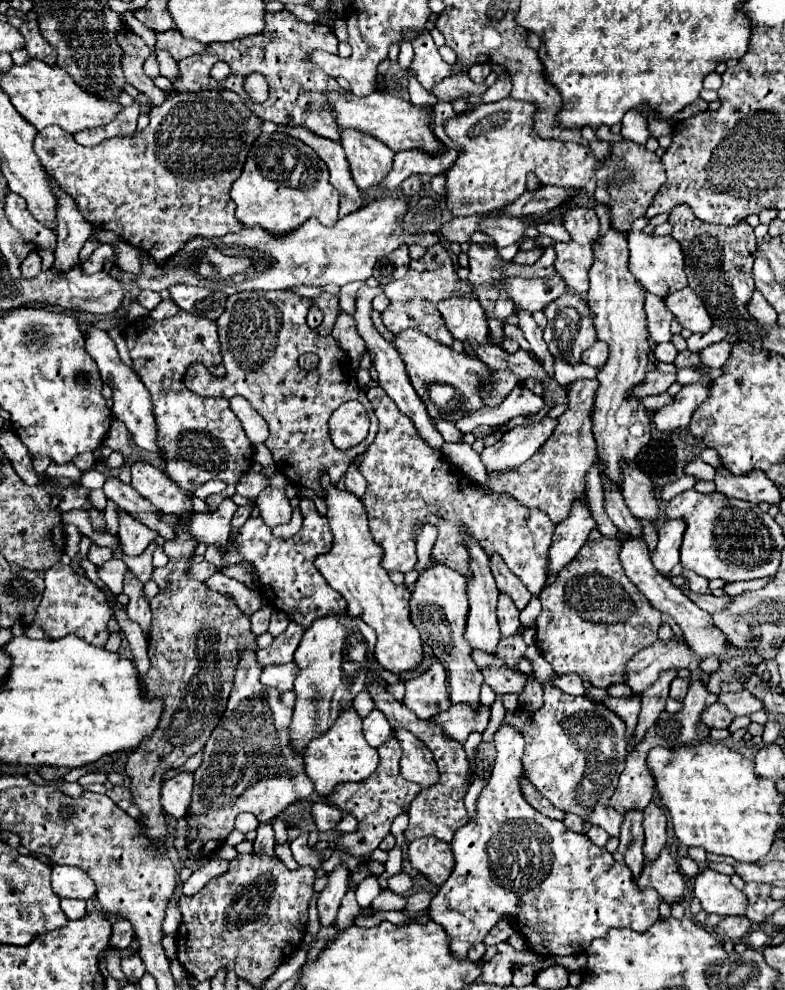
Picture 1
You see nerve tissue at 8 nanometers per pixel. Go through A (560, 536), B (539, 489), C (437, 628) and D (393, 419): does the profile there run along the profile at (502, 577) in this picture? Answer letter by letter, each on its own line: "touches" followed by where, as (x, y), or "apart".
A: apart
B: apart
C: apart
D: touches (510, 571)

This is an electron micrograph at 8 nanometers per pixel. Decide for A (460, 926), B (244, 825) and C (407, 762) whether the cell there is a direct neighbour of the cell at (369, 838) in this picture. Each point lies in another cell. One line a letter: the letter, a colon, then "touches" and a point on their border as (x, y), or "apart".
A: apart
B: apart
C: touches (399, 764)

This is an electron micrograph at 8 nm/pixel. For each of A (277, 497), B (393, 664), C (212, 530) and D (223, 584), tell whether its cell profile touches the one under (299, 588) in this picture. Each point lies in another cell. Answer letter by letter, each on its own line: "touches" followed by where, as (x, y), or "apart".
A: touches (265, 522)
B: touches (319, 571)
C: touches (220, 547)
D: touches (263, 596)

